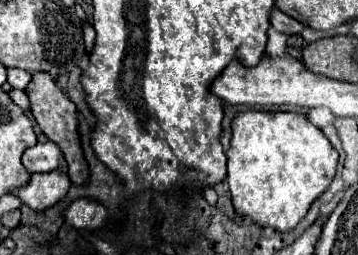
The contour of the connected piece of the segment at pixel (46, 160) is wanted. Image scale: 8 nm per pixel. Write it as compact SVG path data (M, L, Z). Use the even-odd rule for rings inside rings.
M46 139L44 143L36 143L34 147L28 147L22 155L22 163L30 173L48 173L58 169L60 157L62 153L56 147L56 143Z

